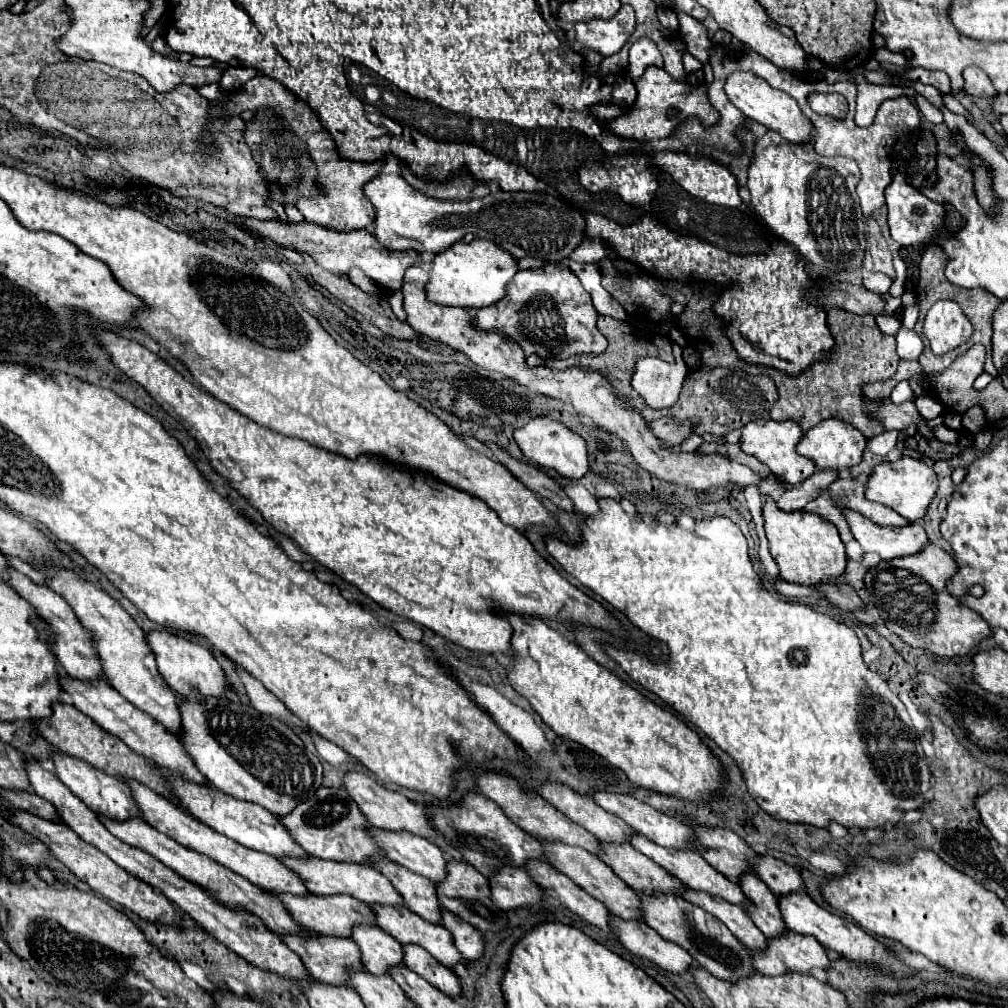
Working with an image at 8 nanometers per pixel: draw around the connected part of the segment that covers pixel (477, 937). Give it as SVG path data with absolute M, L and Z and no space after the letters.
M443 910L443 926L453 934L457 950L469 960L475 962L483 958L485 954L485 940L481 932L477 932L471 924L463 922L459 916L451 914L449 910Z

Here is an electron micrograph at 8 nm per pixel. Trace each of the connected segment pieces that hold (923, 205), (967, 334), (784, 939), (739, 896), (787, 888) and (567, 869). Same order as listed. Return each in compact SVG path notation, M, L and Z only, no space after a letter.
M897 172L893 176L891 186L885 190L887 206L889 206L889 228L891 236L895 242L901 246L917 246L917 244L927 244L933 236L943 236L943 206L935 204L927 196L923 196L915 186L905 180L905 174Z
M935 310L935 314L927 314L927 320L929 320L929 324L923 326L923 330L925 330L925 336L929 338L931 350L935 354L947 354L947 352L955 350L957 346L965 344L973 336L973 324L963 314L963 310Z
M787 932L785 936L771 938L769 948L765 952L753 952L753 966L757 972L767 974L767 976L777 976L777 974L811 974L813 968L827 970L827 950L813 938L813 936L803 936L797 932Z
M635 834L635 836L631 838L631 846L633 846L635 850L639 850L641 854L645 854L647 858L655 860L659 866L663 866L669 874L673 874L675 878L679 878L679 880L681 880L685 886L689 886L691 890L699 890L699 892L705 892L705 894L711 894L711 896L719 896L719 898L723 898L723 900L727 900L727 902L731 902L731 904L739 904L739 906L743 906L743 908L751 906L751 902L745 900L743 890L741 890L737 884L733 884L733 882L729 882L727 878L723 878L723 874L719 874L699 852L663 848L663 846L657 846L657 844L653 844L651 840L647 840L645 836L639 836L639 834Z
M759 856L759 858L753 860L753 868L755 868L757 876L777 896L805 890L801 874L793 866L785 864L783 860L777 860L777 858L771 858L771 856Z
M561 842L543 844L543 846L547 850L547 858L551 860L553 868L557 868L563 874L567 874L587 894L591 894L593 898L603 902L611 910L611 914L627 918L627 920L643 922L643 910L641 910L641 900L639 900L637 892L631 890L631 886L627 886L627 882L623 882L611 868L607 868L607 864L603 860L599 860L595 854L589 854L587 850L581 850L581 848L575 848L575 846L565 846Z

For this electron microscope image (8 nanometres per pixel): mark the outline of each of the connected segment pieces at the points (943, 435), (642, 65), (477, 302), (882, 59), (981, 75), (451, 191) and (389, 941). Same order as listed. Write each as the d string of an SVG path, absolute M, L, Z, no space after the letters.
M941 424L941 426L935 428L935 436L941 442L957 442L957 432L951 430L951 428L947 428L945 424Z
M637 40L629 50L629 76L633 80L641 78L643 72L650 66L662 68L663 58L656 44L652 40Z
M471 240L469 244L455 242L447 250L435 254L433 272L427 280L427 298L441 306L485 308L505 296L505 284L519 272L517 260L487 240Z
M877 48L873 58L879 62L879 64L895 64L895 66L903 66L907 68L907 60L895 52L887 52L885 48Z
M967 68L963 72L963 78L965 78L965 92L975 96L975 98L981 98L981 96L993 98L997 94L993 84L989 82L987 74L983 70L979 70L979 68Z
M401 166L401 174L415 190L419 190L427 196L439 198L439 200L467 200L467 198L483 198L483 196L491 194L487 184L481 184L481 182L473 180L471 174L467 174L467 172L461 172L459 176L453 176L447 184L421 180L405 166Z
M355 926L353 942L361 948L365 970L375 976L387 976L391 968L403 966L403 946L379 926Z

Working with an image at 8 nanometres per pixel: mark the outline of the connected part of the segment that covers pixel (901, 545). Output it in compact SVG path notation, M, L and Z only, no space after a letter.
M839 506L843 516L849 522L851 534L861 544L865 552L875 552L883 560L891 560L897 556L909 556L919 552L929 540L925 530L919 524L907 524L903 528L887 528L863 518L861 514Z

